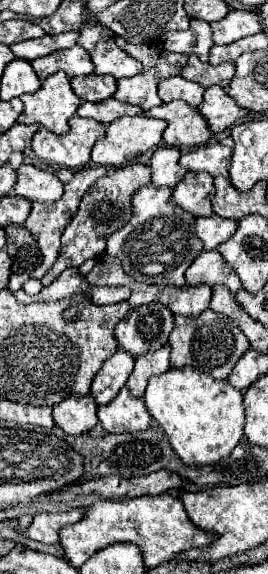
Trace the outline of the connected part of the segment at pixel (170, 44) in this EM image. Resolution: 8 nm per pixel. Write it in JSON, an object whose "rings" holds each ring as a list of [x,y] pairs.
{"rings":[[[192,18],[186,32],[168,32],[164,40],[164,50],[180,54],[196,54],[202,62],[208,62],[208,52],[212,48],[212,28],[208,22]]]}

